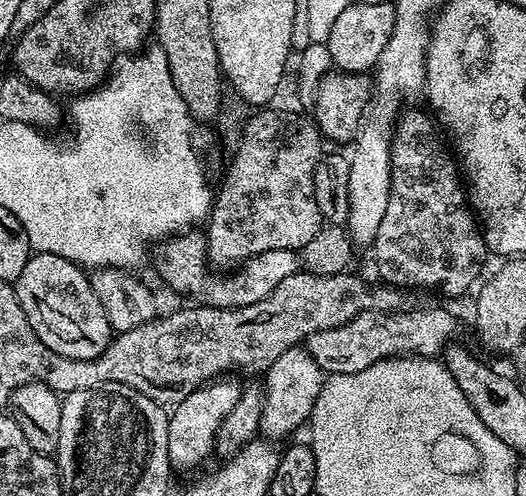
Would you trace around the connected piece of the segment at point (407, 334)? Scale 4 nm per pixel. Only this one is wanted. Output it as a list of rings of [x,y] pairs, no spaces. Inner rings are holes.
[[[444,308],[408,311],[401,311],[399,315],[388,310],[359,312],[342,326],[310,334],[306,347],[320,368],[328,374],[358,374],[358,370],[366,370],[366,366],[374,366],[379,360],[389,360],[392,356],[439,357],[453,343],[455,318]]]

